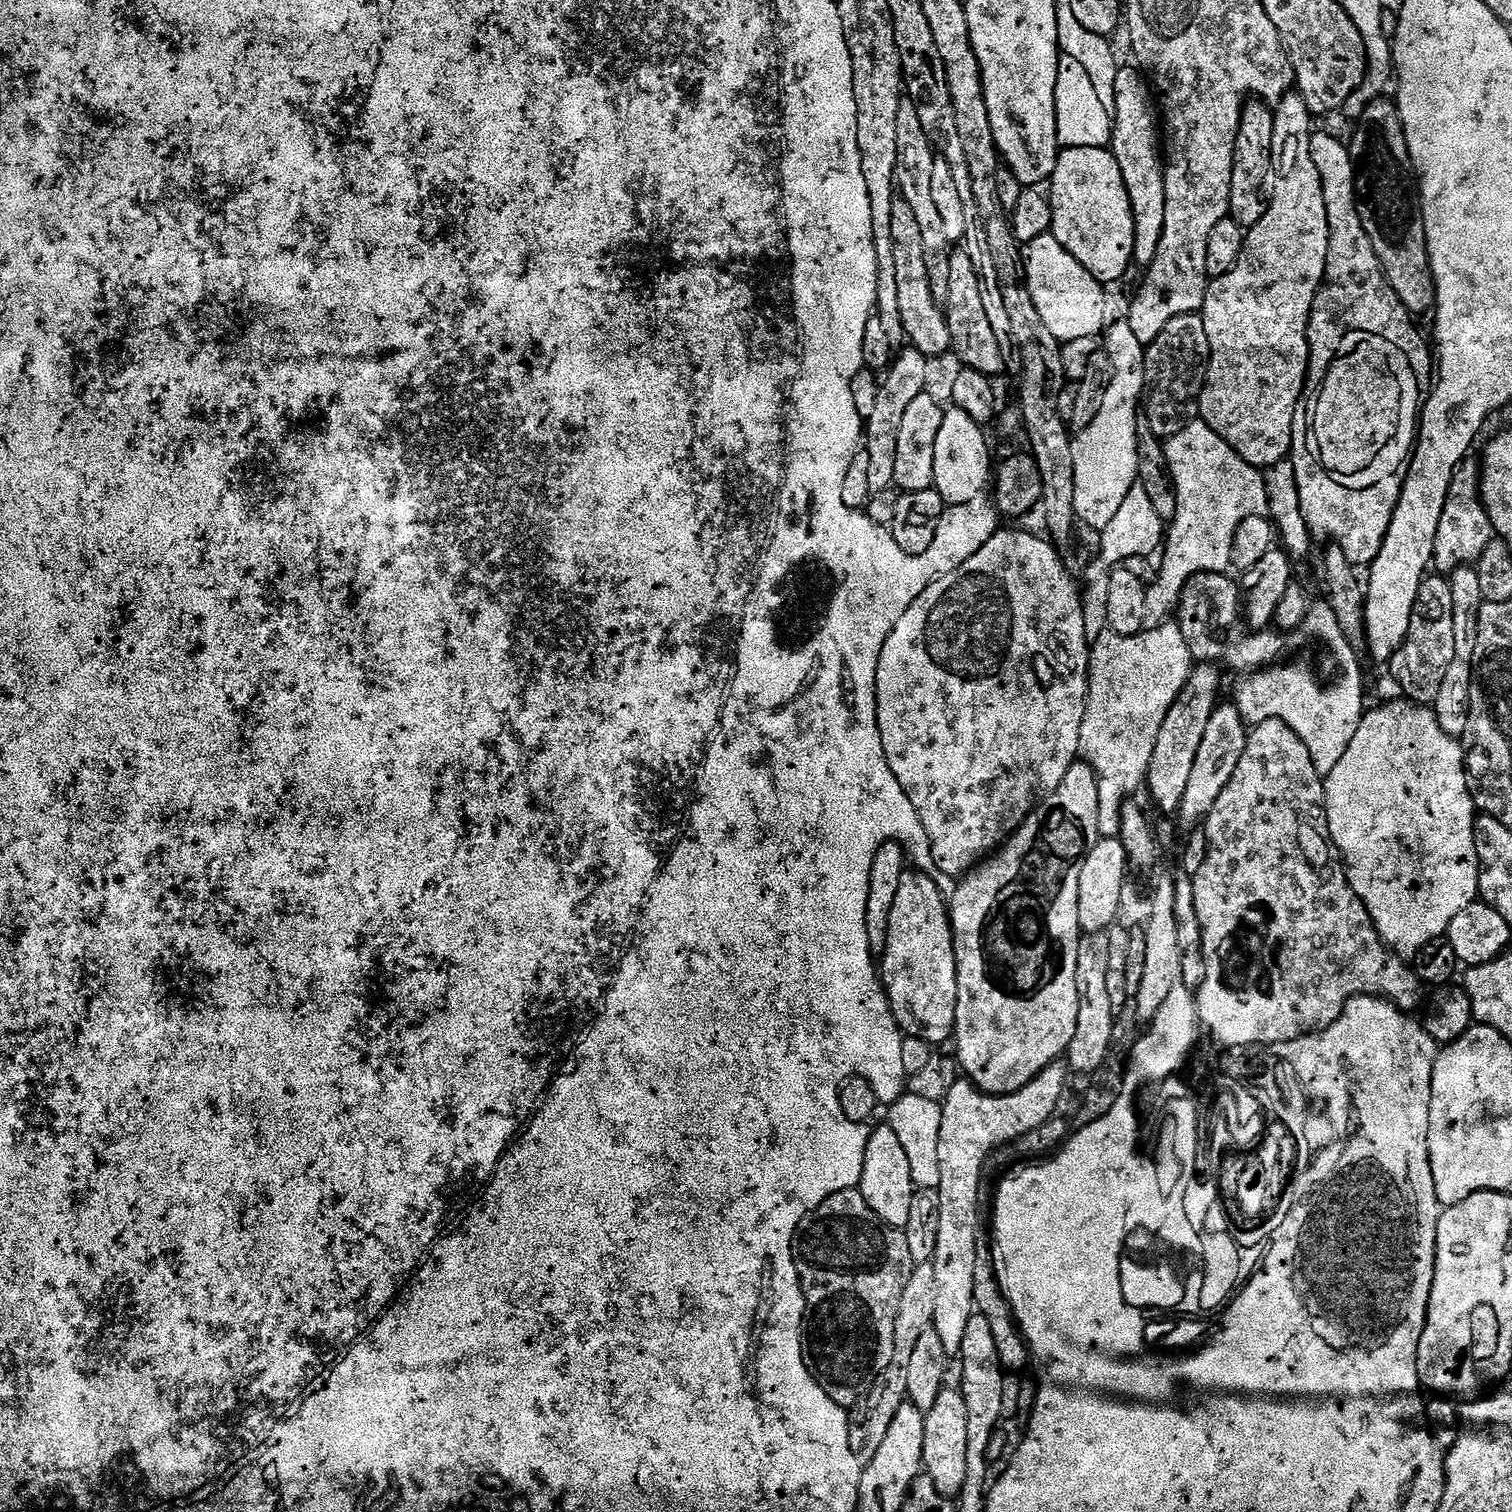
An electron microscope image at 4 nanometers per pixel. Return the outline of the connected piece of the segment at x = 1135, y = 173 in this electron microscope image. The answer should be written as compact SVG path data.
M1117 67L1114 94L1116 107L1112 121L1110 151L1122 170L1122 178L1126 182L1126 190L1134 214L1136 243L1134 260L1137 265L1147 266L1154 262L1158 242L1162 242L1162 228L1166 226L1166 182L1164 181L1165 161L1162 159L1162 136L1158 131L1154 96L1145 73L1139 67Z

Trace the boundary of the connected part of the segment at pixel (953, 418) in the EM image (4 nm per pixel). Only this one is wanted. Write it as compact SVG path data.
M955 406L949 407L942 418L942 430L938 430L938 442L934 442L934 487L936 493L944 499L945 505L951 506L953 504L965 504L974 498L978 498L985 491L984 487L989 487L990 477L994 472L994 463L992 464L992 456L988 453L988 440L984 437L985 429L974 422L974 418L970 418L970 414L966 414L962 409Z

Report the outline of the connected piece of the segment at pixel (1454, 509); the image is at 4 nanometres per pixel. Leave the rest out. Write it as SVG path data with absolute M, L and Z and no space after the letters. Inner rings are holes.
M1472 462L1465 463L1452 480L1452 489L1448 495L1448 501L1442 514L1442 522L1436 535L1434 544L1435 571L1440 574L1451 574L1457 572L1459 568L1475 565L1482 550L1486 550L1486 546L1490 546L1493 538L1492 519L1488 516L1488 511L1484 508L1484 502L1480 495L1477 465L1475 468Z

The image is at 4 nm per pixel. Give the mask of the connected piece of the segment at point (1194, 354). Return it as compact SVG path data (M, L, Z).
M1194 312L1173 318L1166 325L1166 330L1162 330L1162 334L1147 345L1142 369L1143 383L1146 385L1146 412L1148 408L1146 423L1161 441L1166 442L1174 434L1186 430L1186 426L1201 415L1211 357L1206 322L1203 315Z

